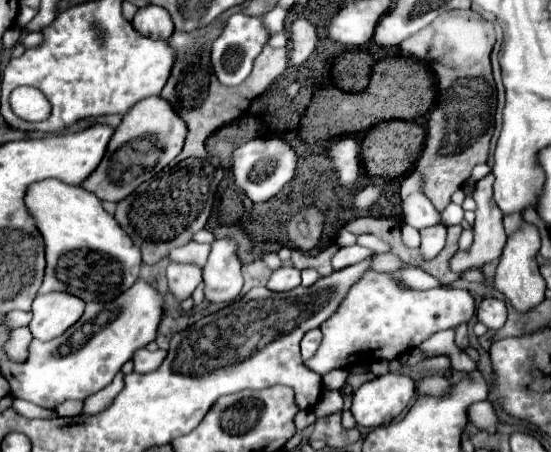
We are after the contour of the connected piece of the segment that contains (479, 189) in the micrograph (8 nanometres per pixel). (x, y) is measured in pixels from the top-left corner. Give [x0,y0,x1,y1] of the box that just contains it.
[450,174,508,274]

